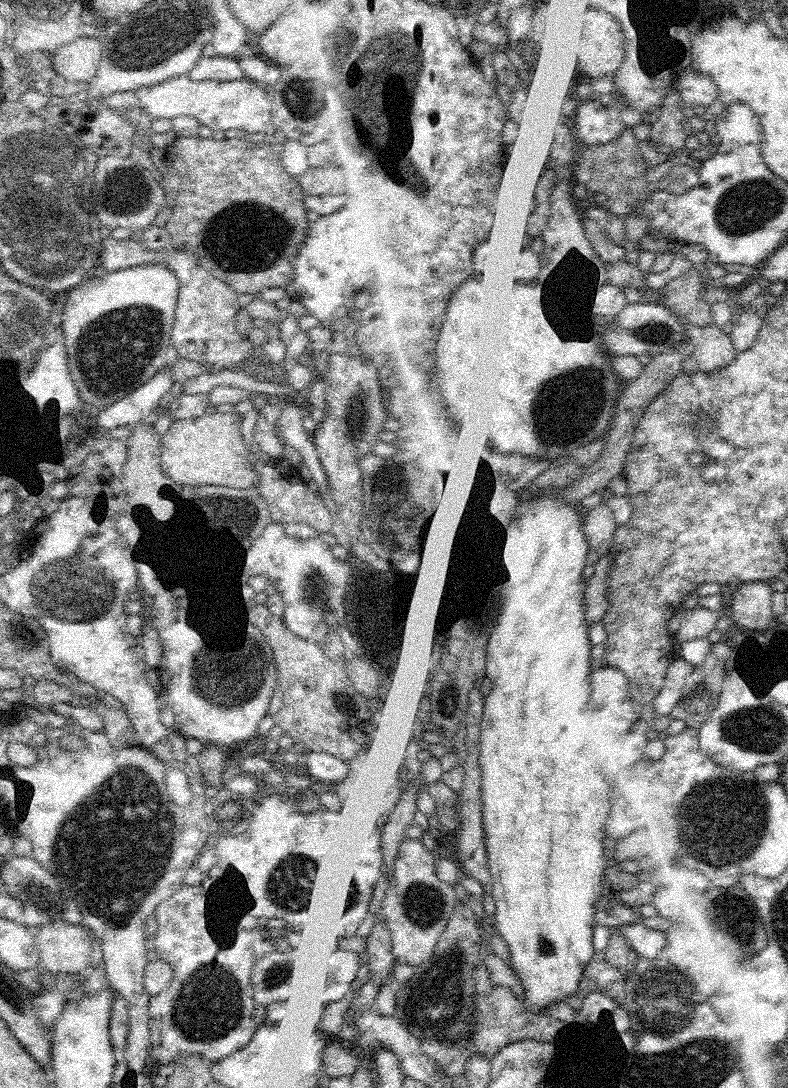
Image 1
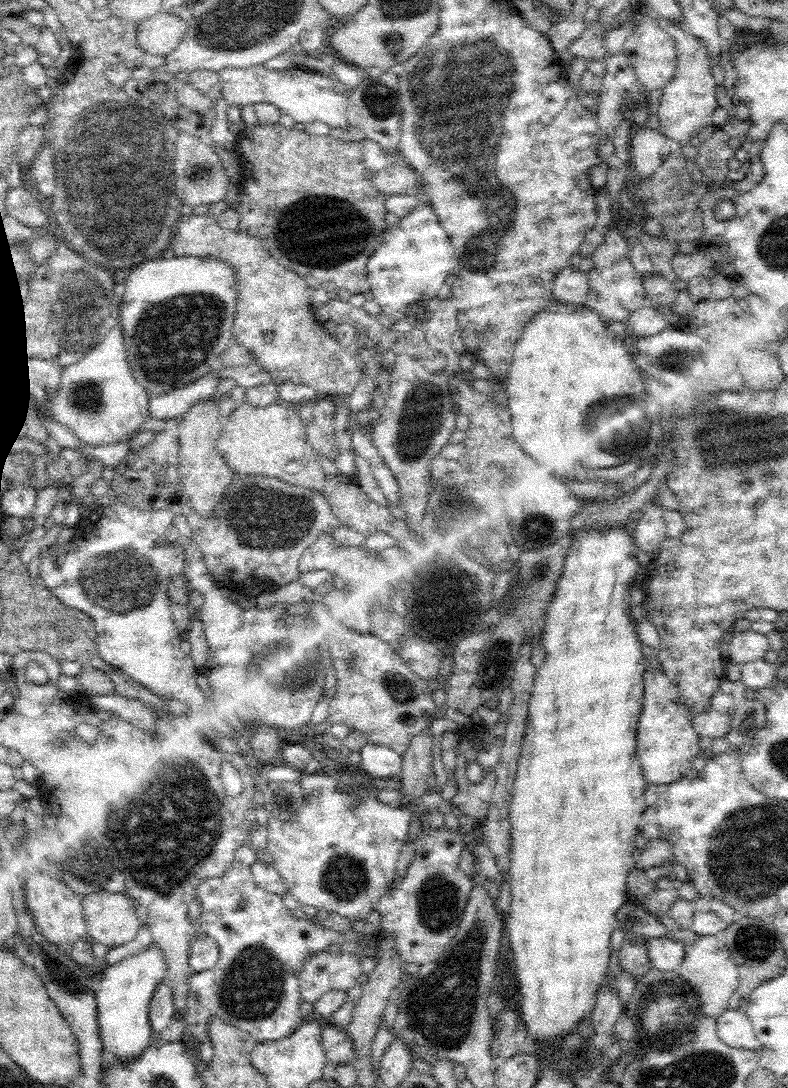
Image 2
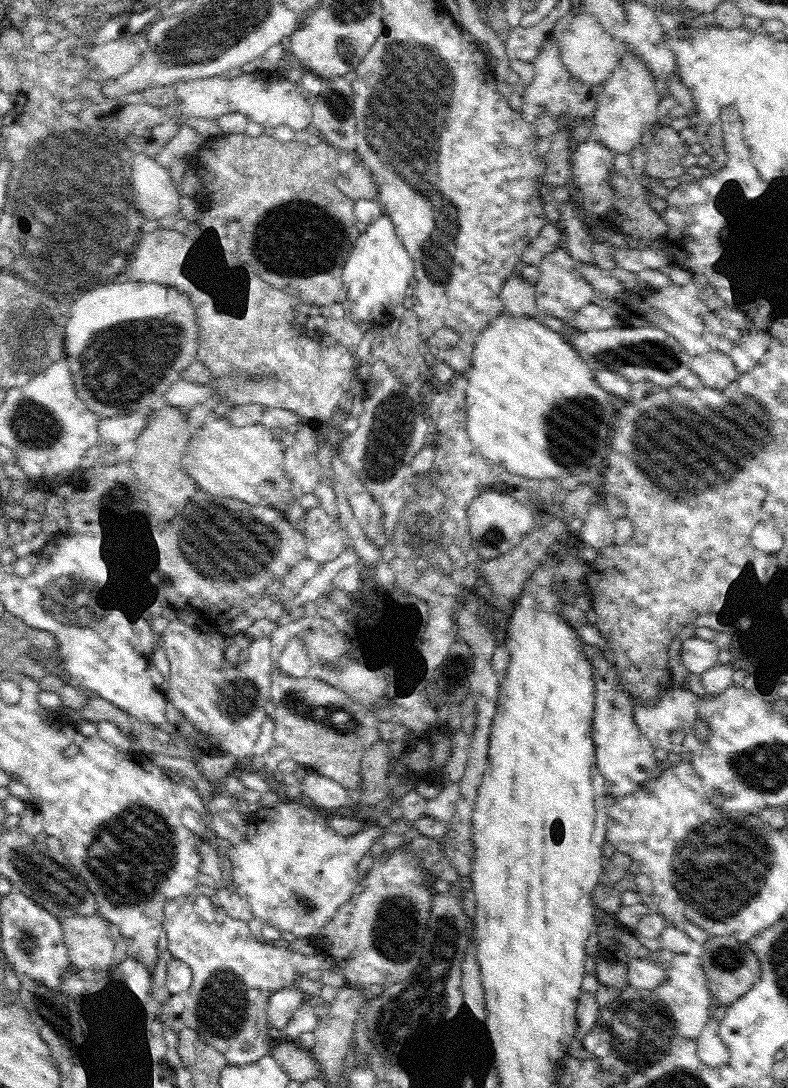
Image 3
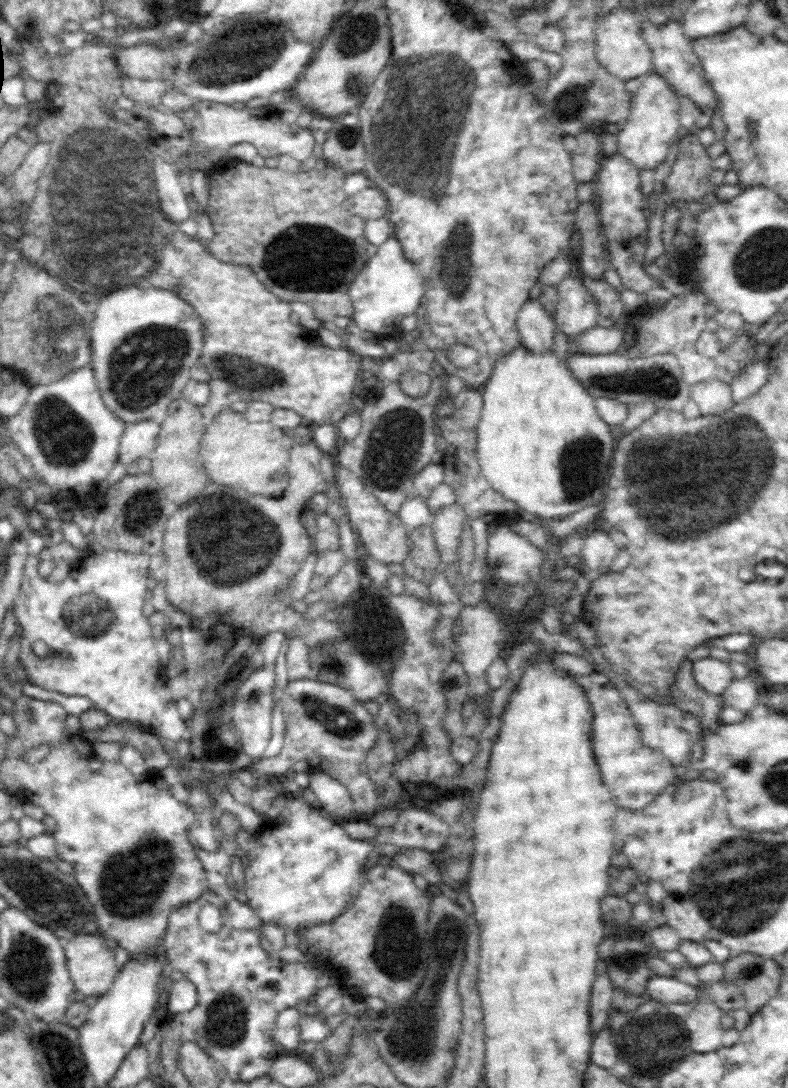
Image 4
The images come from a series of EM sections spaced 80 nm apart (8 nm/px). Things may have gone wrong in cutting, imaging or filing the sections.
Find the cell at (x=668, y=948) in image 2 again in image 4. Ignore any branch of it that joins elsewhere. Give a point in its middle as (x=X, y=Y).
(x=667, y=991)

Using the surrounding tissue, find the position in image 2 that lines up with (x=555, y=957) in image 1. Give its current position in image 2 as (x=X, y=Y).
(x=566, y=966)

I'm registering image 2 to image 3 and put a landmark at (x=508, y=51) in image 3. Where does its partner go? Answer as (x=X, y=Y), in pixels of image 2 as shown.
(x=579, y=42)

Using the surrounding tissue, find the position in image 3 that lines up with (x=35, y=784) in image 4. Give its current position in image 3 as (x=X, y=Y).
(x=20, y=761)

